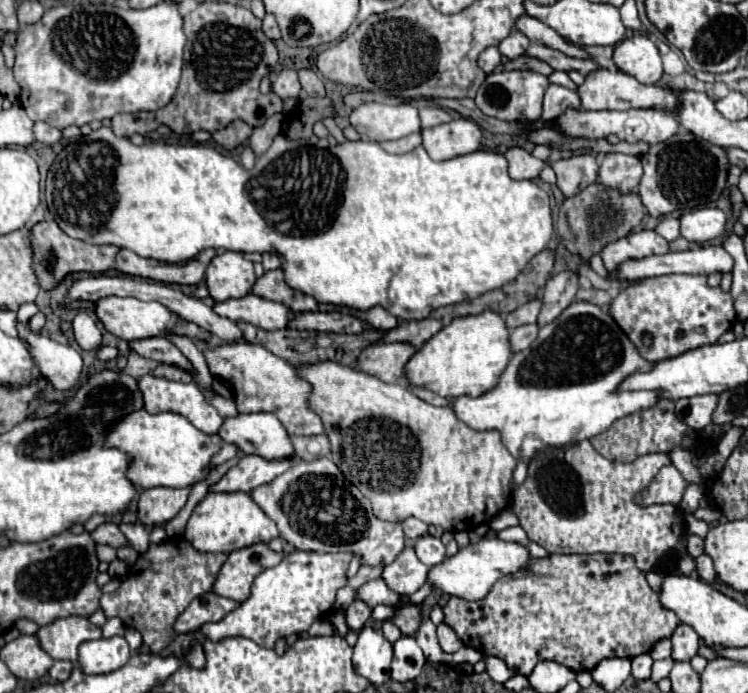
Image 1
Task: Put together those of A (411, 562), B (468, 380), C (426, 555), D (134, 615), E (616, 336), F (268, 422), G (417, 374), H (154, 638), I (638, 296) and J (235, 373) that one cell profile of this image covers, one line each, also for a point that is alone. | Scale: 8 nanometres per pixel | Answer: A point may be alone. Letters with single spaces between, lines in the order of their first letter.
A
B G
C
D H
E
F
I
J

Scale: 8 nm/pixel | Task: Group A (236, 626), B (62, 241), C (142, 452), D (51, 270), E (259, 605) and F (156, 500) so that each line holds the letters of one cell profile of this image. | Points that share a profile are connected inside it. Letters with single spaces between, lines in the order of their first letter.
A E
B D
C
F

